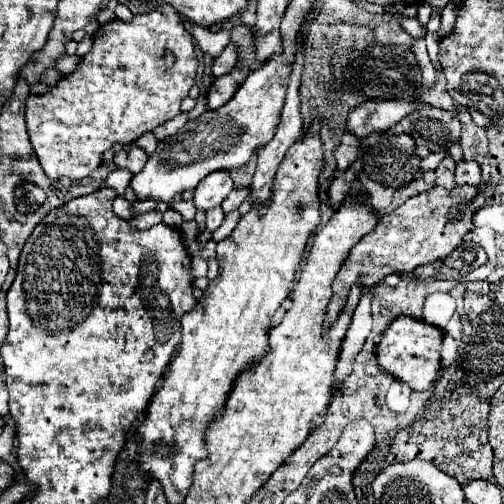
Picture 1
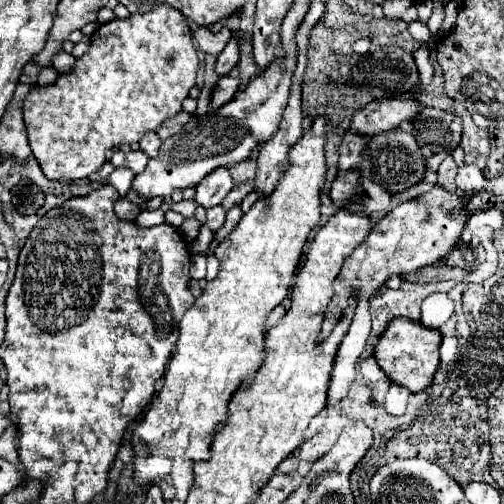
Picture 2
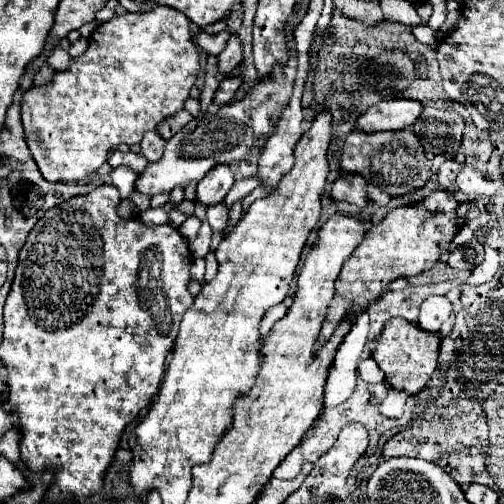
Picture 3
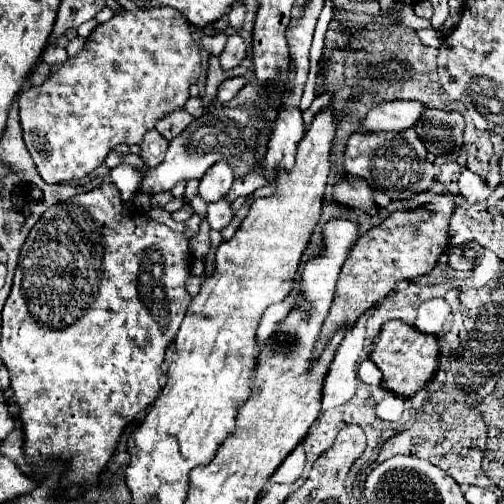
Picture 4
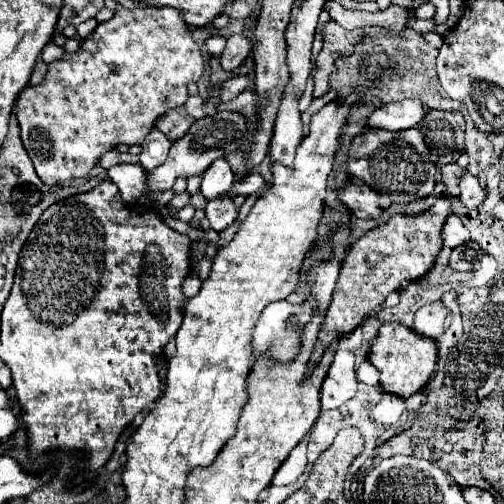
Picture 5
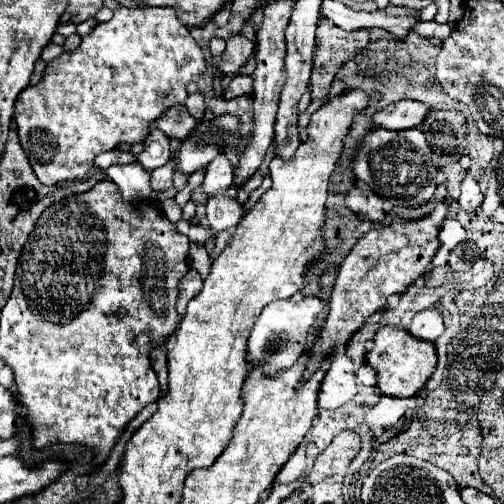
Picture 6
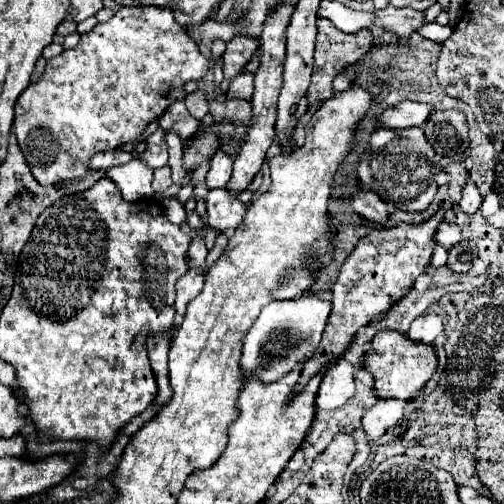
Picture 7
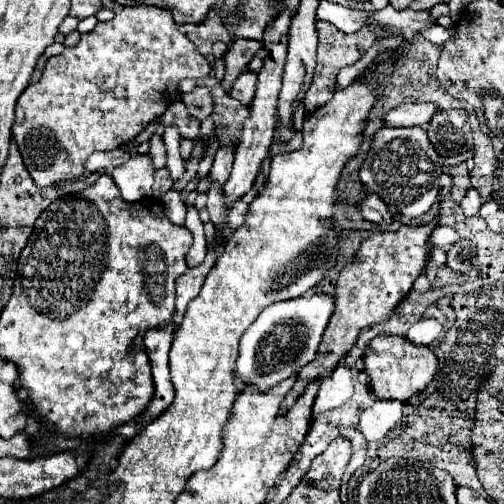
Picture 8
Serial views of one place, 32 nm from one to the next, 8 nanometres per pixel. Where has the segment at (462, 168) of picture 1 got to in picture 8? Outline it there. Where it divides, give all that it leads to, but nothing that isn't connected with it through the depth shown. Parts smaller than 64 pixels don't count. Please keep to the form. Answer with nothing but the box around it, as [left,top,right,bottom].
[460,188,482,216]

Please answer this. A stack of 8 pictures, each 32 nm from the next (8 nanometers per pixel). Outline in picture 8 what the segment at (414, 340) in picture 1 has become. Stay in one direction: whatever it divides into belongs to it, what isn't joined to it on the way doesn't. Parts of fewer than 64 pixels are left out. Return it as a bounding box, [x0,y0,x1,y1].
[364,334,438,402]

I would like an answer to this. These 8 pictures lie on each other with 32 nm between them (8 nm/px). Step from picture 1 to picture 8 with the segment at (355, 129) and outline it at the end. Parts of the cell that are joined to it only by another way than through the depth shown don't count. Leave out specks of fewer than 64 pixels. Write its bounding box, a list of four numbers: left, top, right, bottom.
[384,102,436,128]

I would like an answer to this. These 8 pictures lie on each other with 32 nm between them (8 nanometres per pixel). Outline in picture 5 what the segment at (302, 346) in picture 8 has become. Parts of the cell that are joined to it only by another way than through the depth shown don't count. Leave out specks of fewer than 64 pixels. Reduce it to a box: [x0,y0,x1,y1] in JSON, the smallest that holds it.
[254,300,316,360]

